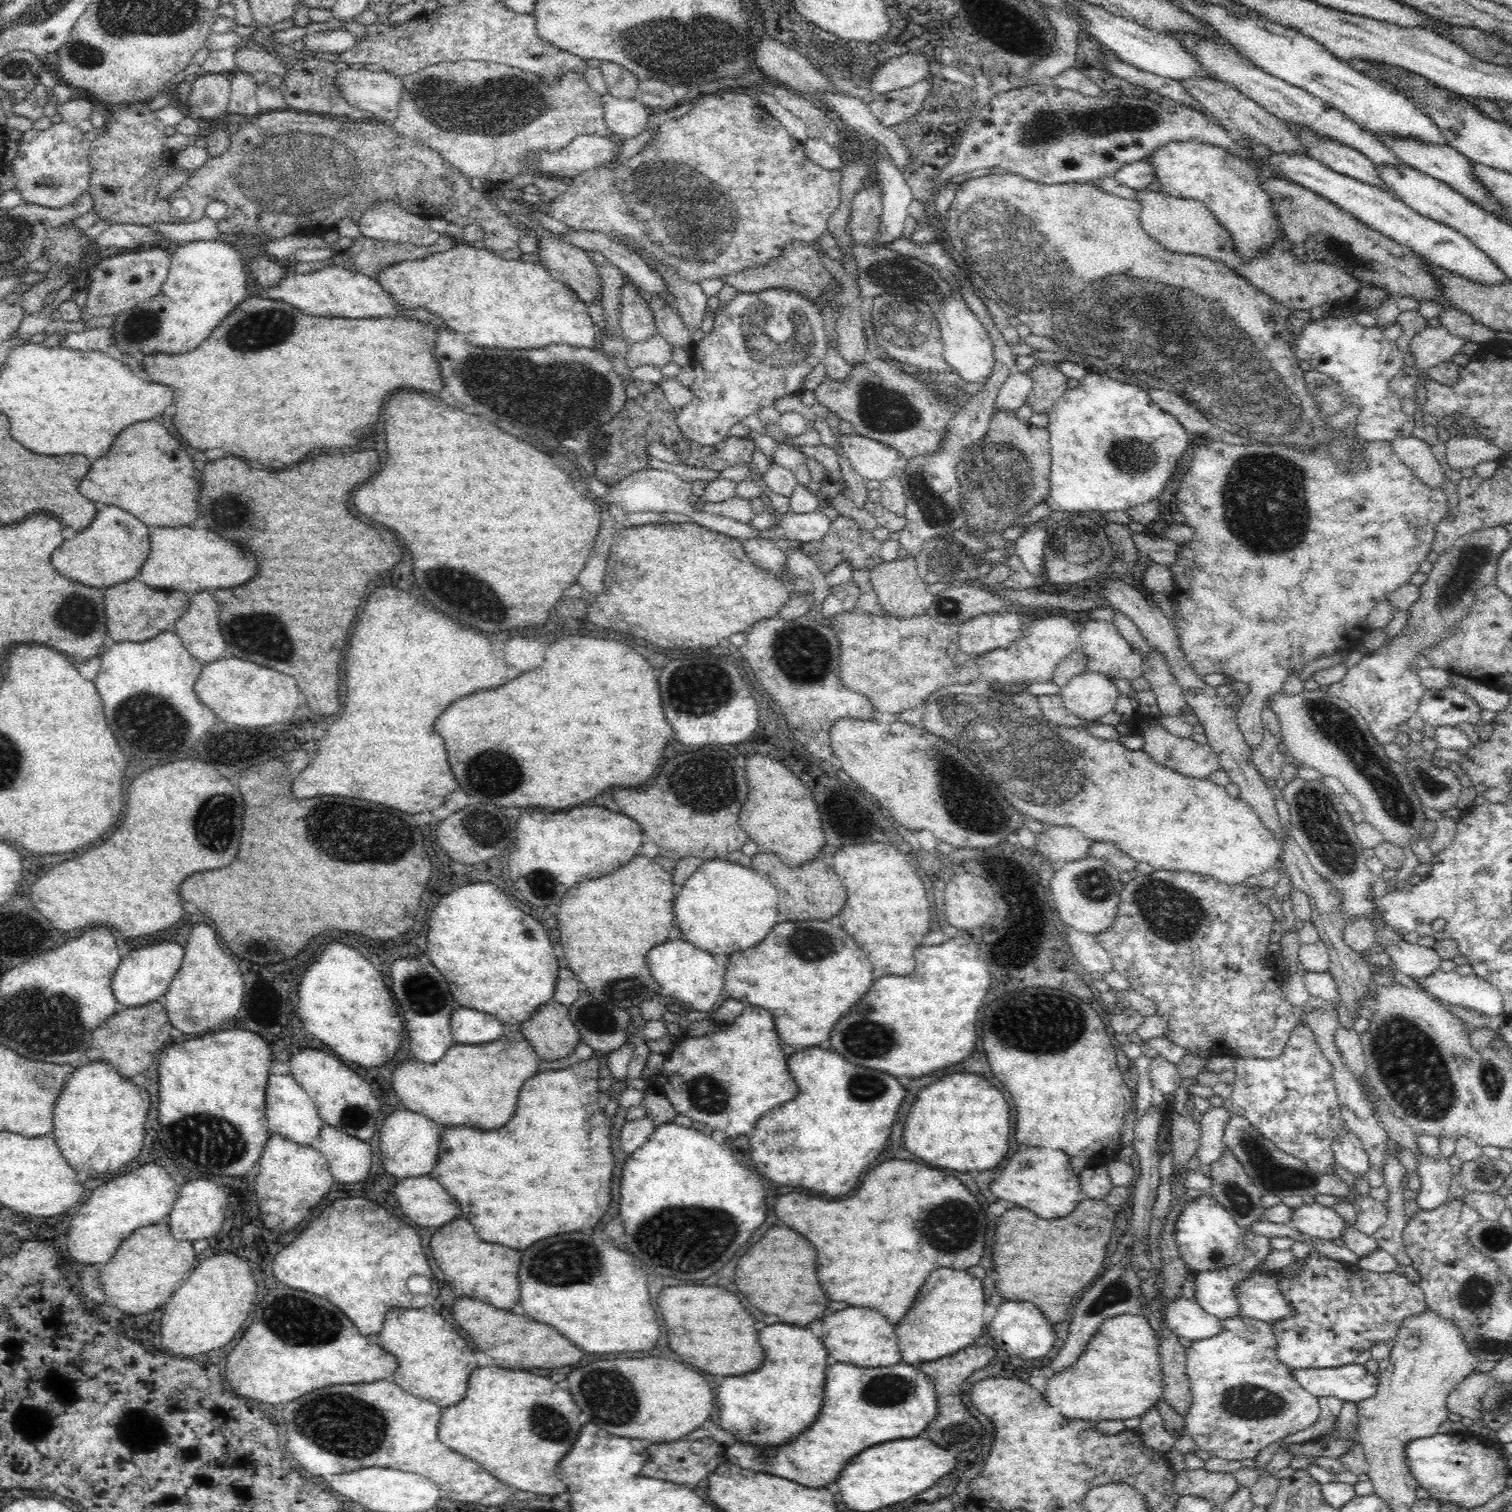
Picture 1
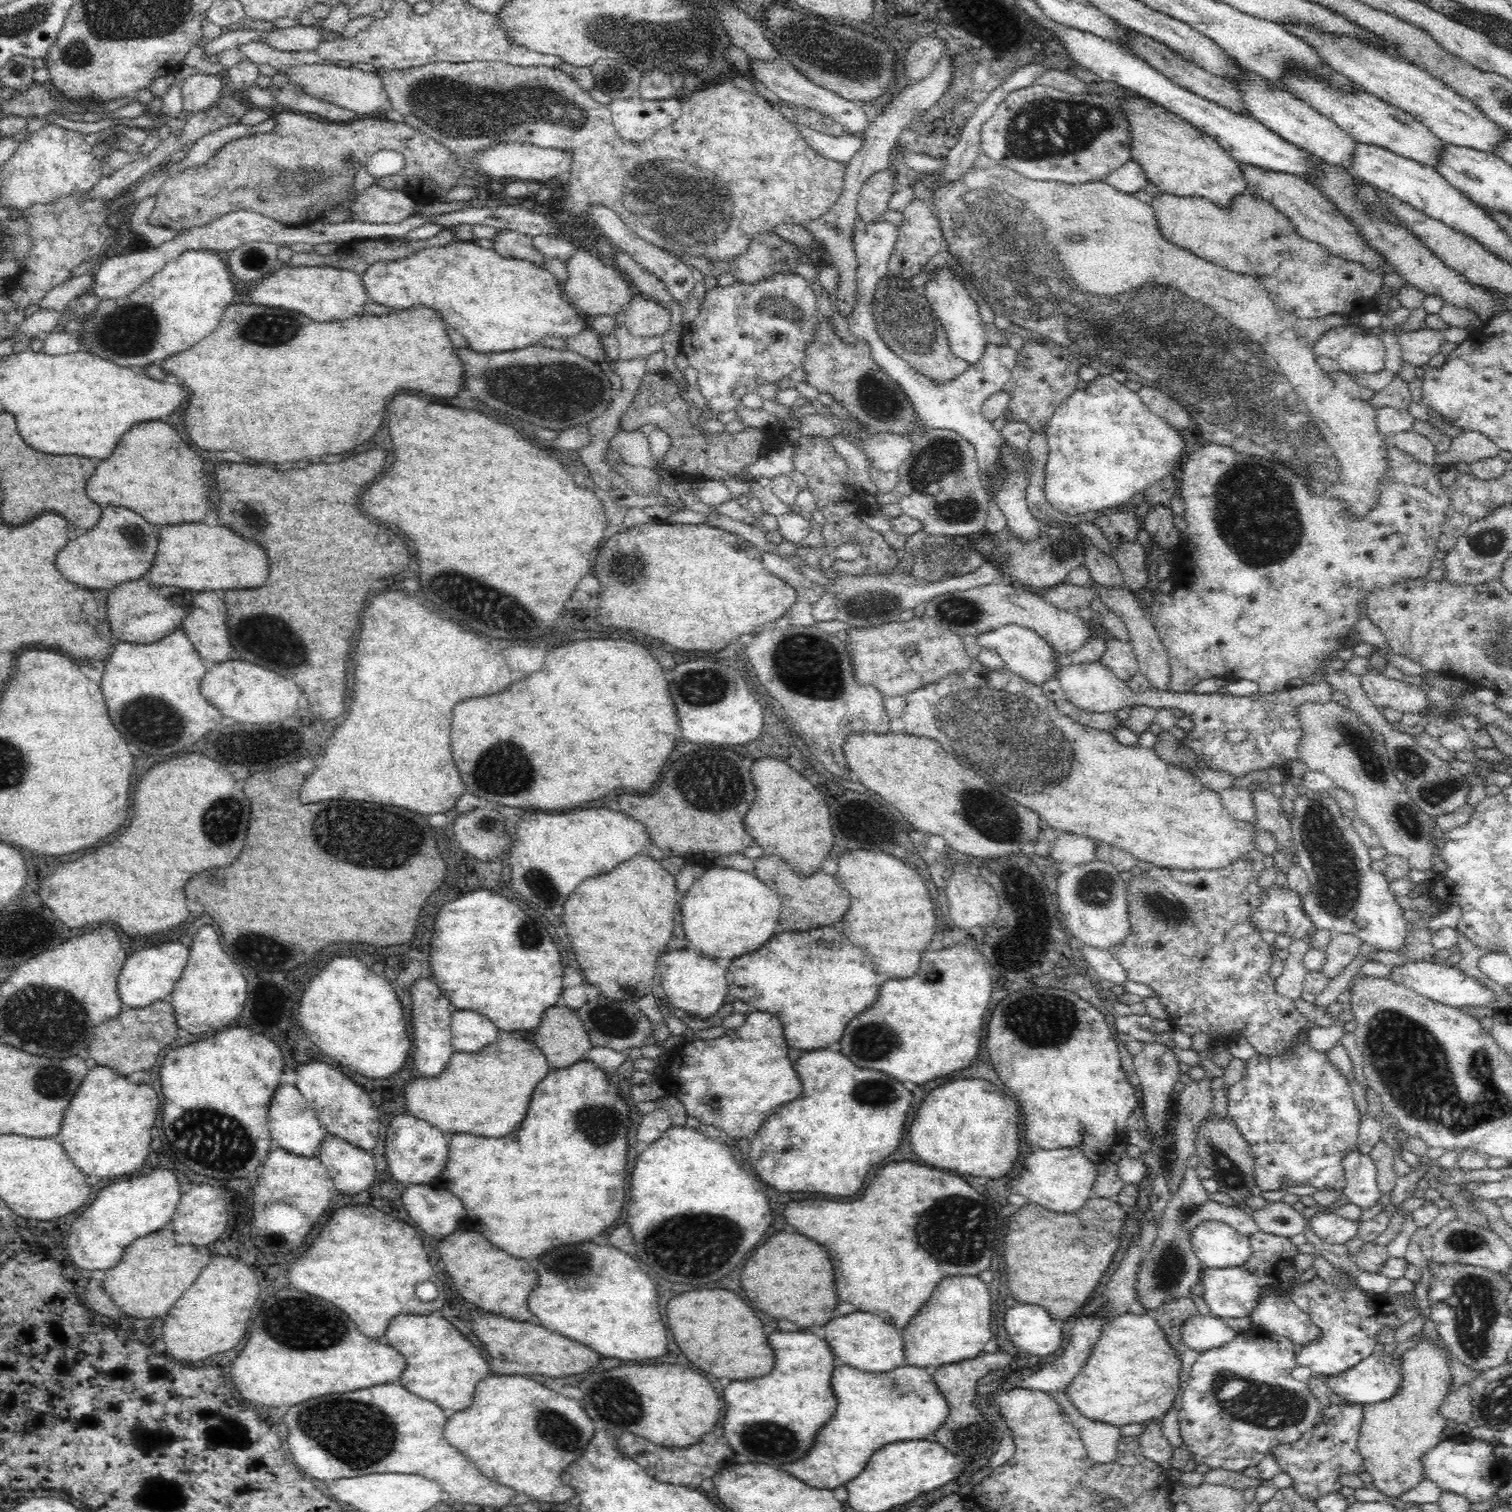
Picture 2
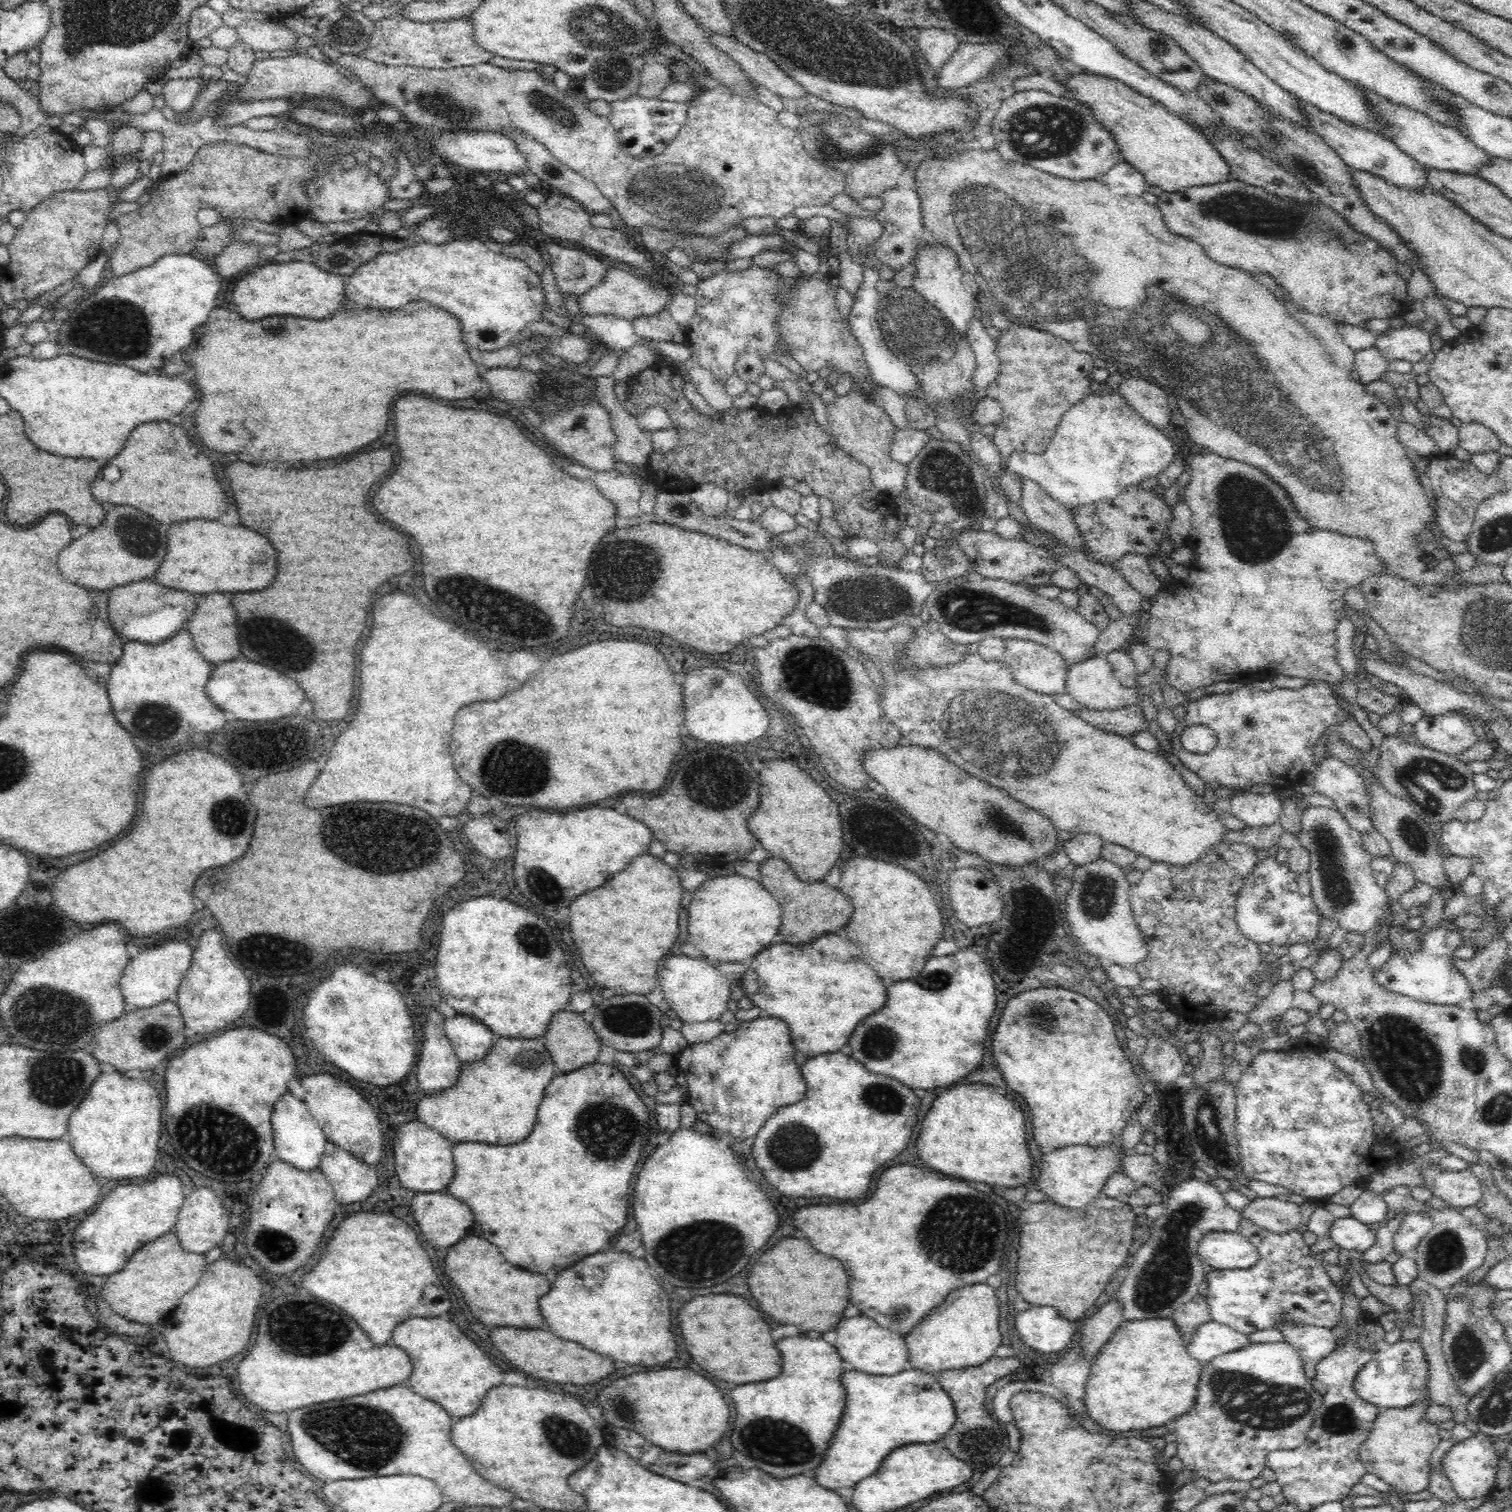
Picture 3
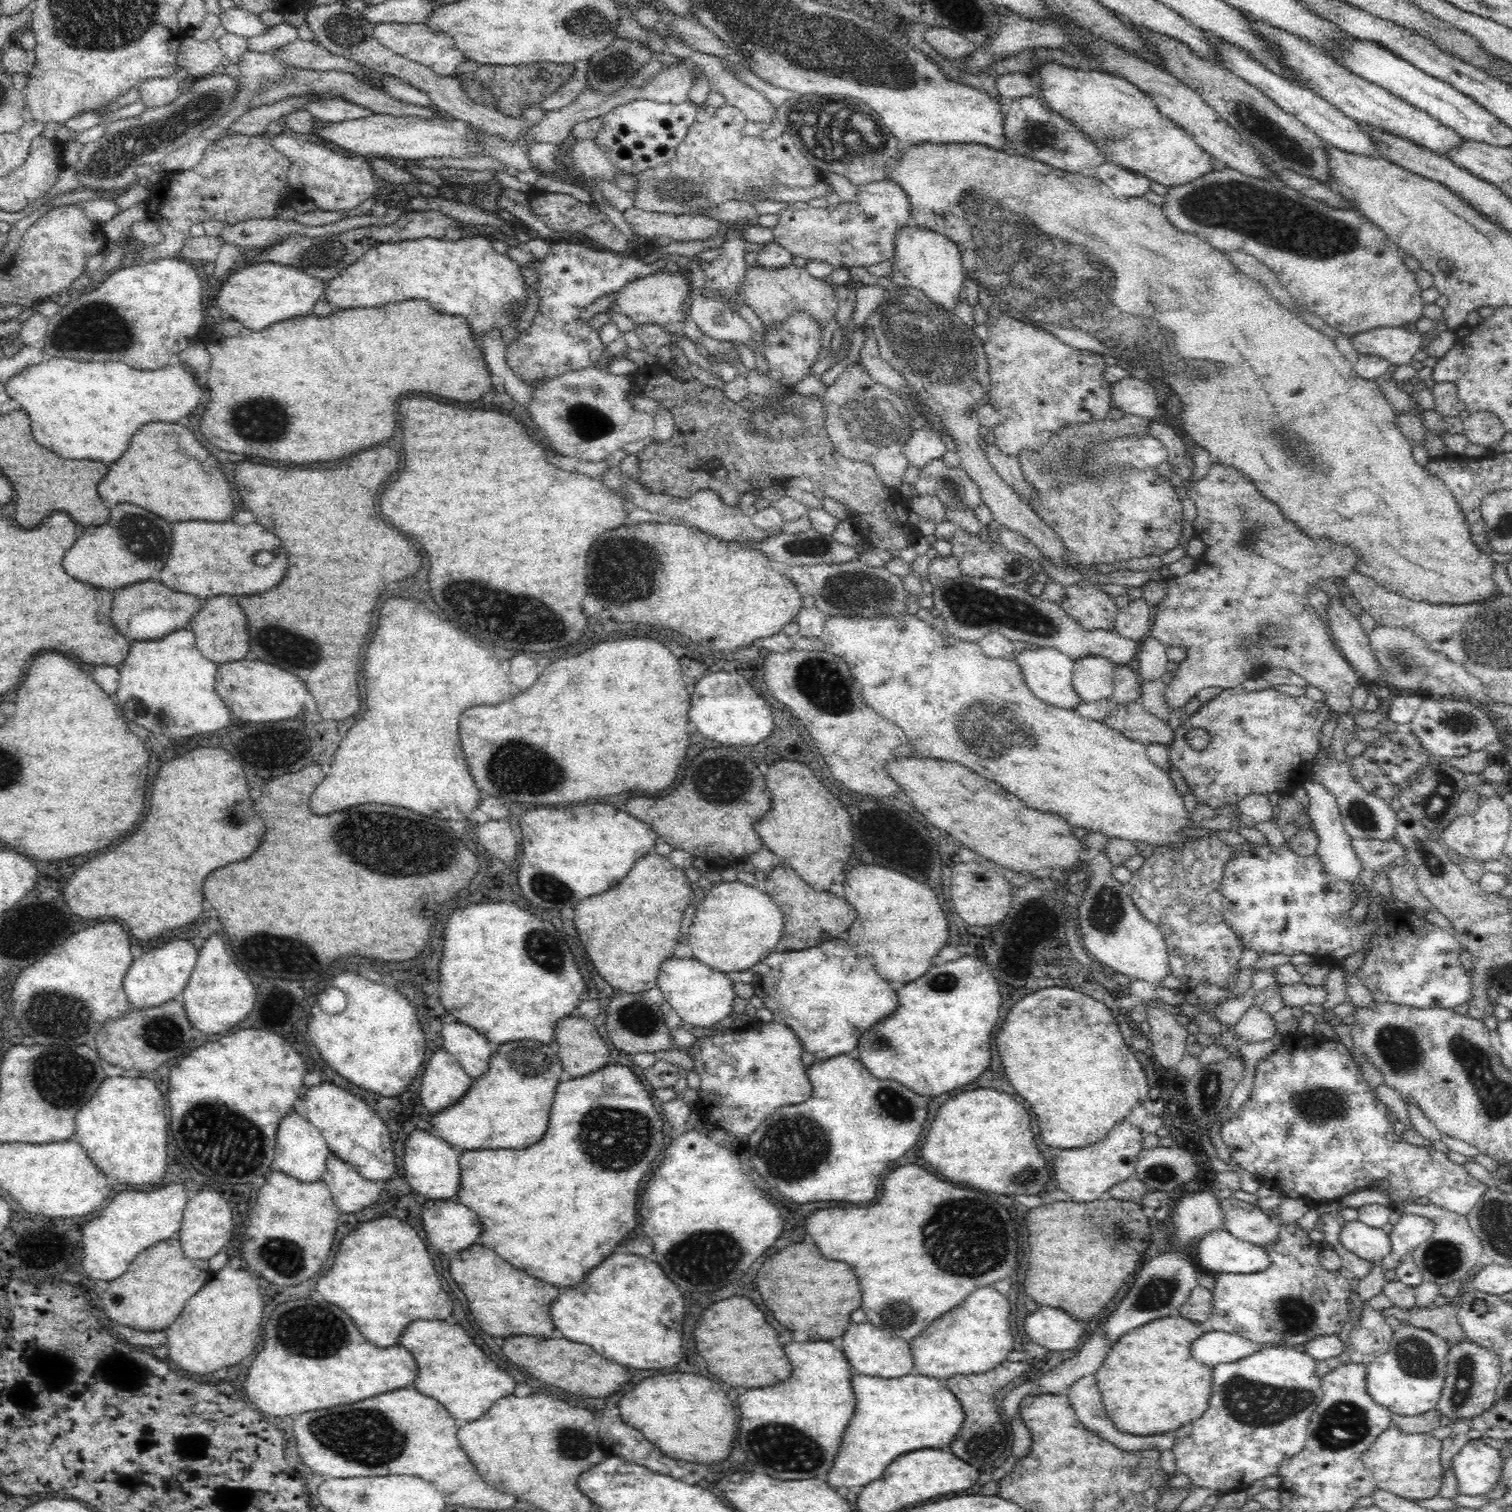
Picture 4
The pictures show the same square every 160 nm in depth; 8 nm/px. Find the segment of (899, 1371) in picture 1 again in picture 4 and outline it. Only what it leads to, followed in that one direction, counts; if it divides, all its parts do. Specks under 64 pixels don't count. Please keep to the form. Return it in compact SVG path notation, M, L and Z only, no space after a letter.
M914 1371L898 1379L884 1379L878 1376L865 1376L854 1372L851 1377L854 1398L856 1399L856 1412L844 1430L840 1452L834 1460L832 1470L828 1472L826 1480L832 1488L840 1486L864 1486L882 1476L882 1468L896 1458L898 1454L920 1450L920 1448L942 1448L948 1446L964 1420L963 1410L959 1400L945 1388L940 1379L930 1376L921 1376Z

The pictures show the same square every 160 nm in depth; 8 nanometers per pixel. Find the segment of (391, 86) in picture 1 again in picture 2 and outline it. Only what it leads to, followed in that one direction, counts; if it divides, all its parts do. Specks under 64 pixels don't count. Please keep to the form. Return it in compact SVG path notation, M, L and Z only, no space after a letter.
M324 62L295 66L280 73L288 77L294 85L302 87L313 98L325 100L358 114L373 116L378 113L381 118L404 123L402 115L390 104L390 99L384 90L383 79L376 72L362 71L355 66L348 68L338 64L326 65Z

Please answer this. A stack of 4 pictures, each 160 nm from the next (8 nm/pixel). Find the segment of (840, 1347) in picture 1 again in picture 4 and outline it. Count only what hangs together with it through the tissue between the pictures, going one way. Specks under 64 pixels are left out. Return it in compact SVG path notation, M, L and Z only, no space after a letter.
M870 1322L850 1324L844 1332L844 1354L853 1372L865 1376L878 1376L884 1379L898 1379L914 1371L910 1345L890 1330L872 1326Z

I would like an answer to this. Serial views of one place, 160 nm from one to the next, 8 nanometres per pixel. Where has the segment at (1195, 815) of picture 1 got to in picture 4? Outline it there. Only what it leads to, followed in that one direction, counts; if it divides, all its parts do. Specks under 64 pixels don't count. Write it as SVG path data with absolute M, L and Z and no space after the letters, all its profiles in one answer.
M906 613L905 615L894 617L840 617L829 616L826 619L821 639L825 644L825 651L842 658L851 668L852 676L856 682L861 684L861 695L865 703L871 706L880 716L887 721L898 725L907 736L908 741L914 748L915 754L924 758L940 759L956 762L978 776L987 780L992 780L1006 788L1010 794L1020 798L1024 804L1030 808L1036 808L1040 812L1052 812L1068 820L1068 824L1074 827L1086 828L1089 832L1100 832L1108 838L1120 838L1135 844L1136 841L1148 843L1154 848L1164 847L1166 849L1181 849L1192 840L1183 834L1185 829L1194 829L1195 818L1186 810L1184 798L1178 793L1178 787L1172 783L1170 774L1156 763L1150 761L1147 756L1145 744L1130 740L1118 730L1114 730L1108 725L1090 718L1079 715L1075 710L1052 706L1040 698L1036 698L1032 691L1024 683L1024 675L1018 667L1018 663L1011 656L995 655L986 656L980 648L978 642L971 643L951 638L950 647L944 647L946 642L942 634L930 626L929 621L919 620L915 615Z

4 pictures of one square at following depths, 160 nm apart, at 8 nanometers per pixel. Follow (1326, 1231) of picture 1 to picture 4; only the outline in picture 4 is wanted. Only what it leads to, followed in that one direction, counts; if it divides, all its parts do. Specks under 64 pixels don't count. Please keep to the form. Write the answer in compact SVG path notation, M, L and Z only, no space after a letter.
M1358 1219L1342 1221L1339 1238L1345 1250L1370 1263L1382 1261L1391 1250L1389 1234L1380 1228L1368 1226Z

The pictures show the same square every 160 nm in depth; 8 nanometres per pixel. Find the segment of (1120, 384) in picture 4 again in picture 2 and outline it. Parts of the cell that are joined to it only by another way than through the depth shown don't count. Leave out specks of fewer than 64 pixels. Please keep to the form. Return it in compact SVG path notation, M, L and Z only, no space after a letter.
M1142 386L1137 393L1152 413L1164 418L1176 431L1180 432L1180 430L1196 424L1192 421L1192 417L1188 415L1188 410L1184 409L1184 405L1171 396L1164 394L1161 390Z

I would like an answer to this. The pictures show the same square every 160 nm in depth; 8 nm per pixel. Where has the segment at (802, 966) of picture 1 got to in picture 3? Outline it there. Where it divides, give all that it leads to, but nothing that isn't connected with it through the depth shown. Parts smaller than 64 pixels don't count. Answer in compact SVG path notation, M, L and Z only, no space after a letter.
M826 932L810 940L810 944L802 946L792 946L788 942L773 943L770 948L760 951L754 960L747 962L745 967L742 976L734 981L737 995L746 996L753 1006L770 1012L770 1016L778 1016L780 1020L784 1020L790 1028L794 1048L808 1056L846 1050L844 1044L848 1044L848 1038L854 1032L856 1024L868 1014L882 1008L886 1002L886 988L880 976L864 962L860 948L856 948L848 938L842 938L834 932Z

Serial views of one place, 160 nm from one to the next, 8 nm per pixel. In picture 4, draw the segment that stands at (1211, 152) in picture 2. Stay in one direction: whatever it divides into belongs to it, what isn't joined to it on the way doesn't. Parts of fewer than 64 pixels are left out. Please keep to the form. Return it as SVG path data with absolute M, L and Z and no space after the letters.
M1044 63L1032 77L1042 84L1039 96L1048 108L1069 118L1084 134L1104 149L1108 162L1168 187L1192 182L1214 171L1213 156L1208 154L1189 132L1164 116L1153 98L1121 76L1098 68L1067 67Z

